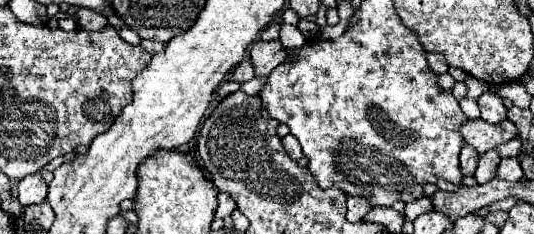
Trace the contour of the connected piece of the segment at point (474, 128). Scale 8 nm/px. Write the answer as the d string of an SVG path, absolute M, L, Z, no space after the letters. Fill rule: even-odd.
M477 119L477 121L463 123L461 135L463 135L465 143L469 143L471 147L475 147L479 151L479 155L485 155L487 151L495 149L497 145L507 143L513 137L517 137L517 127L509 119L499 125L491 125L483 119Z

